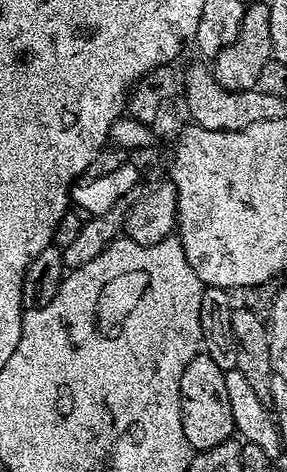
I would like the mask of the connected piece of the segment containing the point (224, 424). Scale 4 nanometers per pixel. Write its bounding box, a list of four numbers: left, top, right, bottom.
[180,353,236,451]

